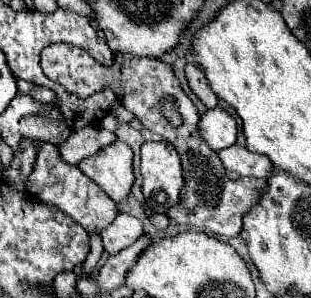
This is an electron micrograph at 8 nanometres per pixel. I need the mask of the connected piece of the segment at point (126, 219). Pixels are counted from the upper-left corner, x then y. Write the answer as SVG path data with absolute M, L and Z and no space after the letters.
M119 212L109 226L99 230L99 236L103 240L103 248L107 254L121 252L123 248L131 246L141 234L143 234L141 222L135 216L123 214L123 212Z

